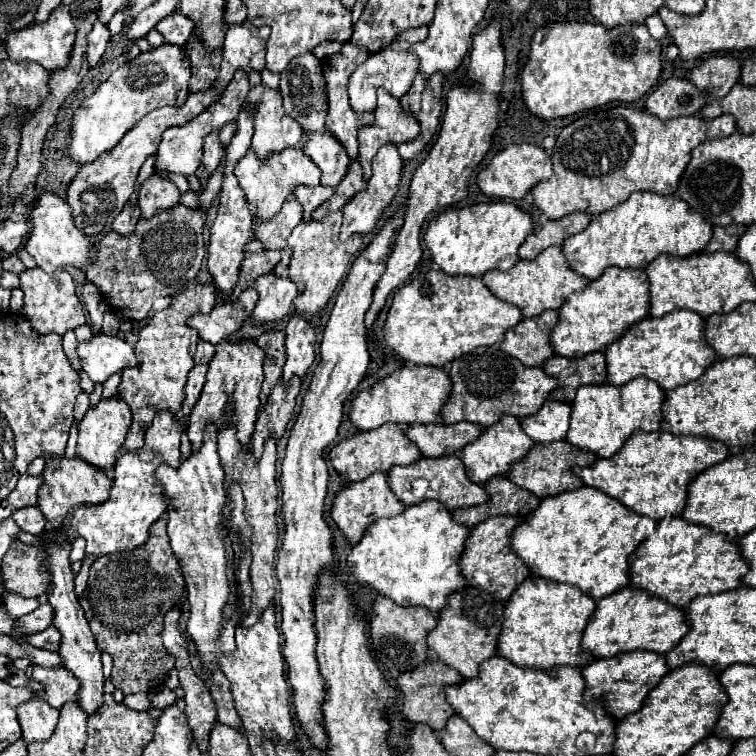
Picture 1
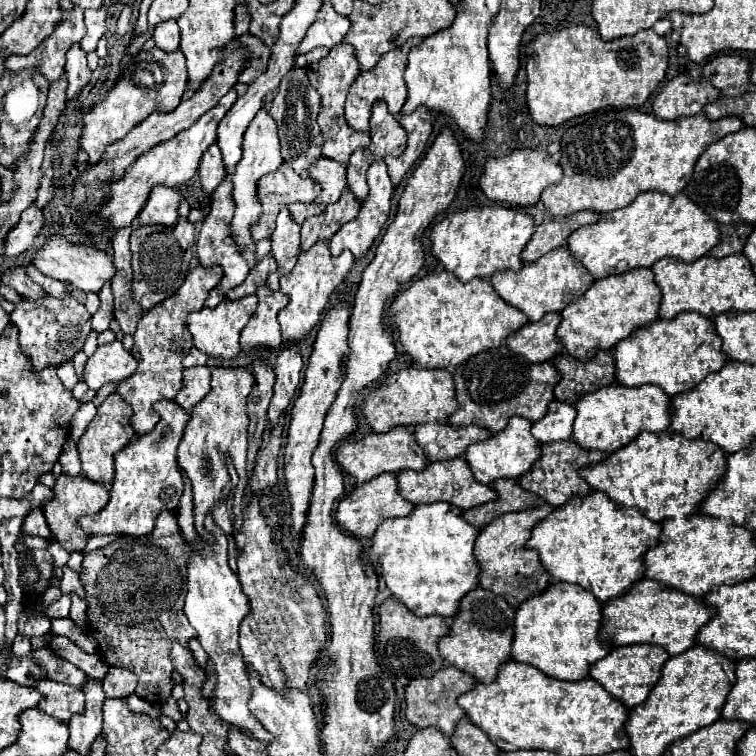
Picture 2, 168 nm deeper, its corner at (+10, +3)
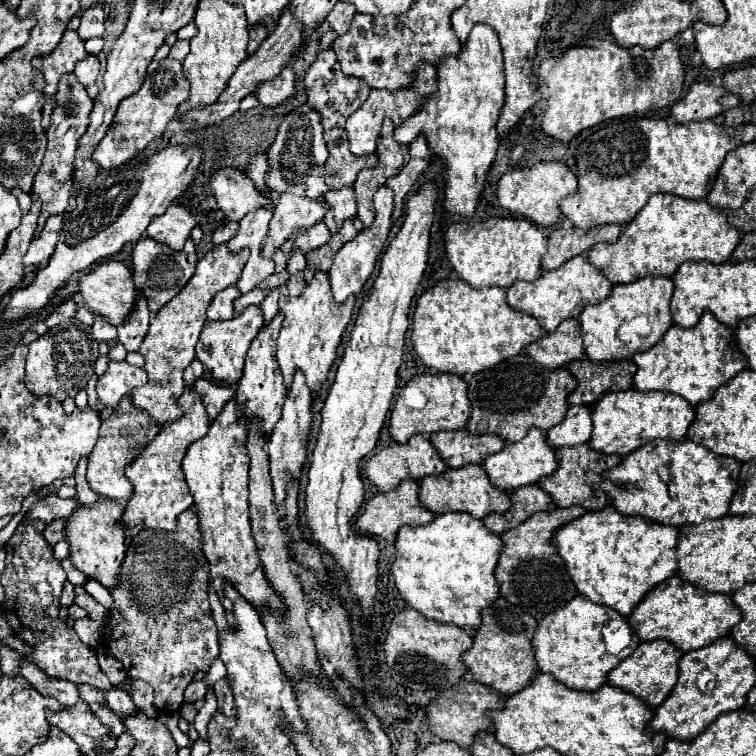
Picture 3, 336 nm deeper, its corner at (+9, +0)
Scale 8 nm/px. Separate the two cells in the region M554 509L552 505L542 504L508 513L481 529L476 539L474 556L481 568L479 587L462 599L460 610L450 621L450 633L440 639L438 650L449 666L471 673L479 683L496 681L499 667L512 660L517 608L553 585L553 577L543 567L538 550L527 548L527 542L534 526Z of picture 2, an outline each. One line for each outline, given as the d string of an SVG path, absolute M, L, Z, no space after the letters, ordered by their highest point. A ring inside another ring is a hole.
M542 504L525 511L508 513L480 530L474 548L474 556L481 568L479 587L498 594L509 605L519 608L524 601L544 593L553 585L553 577L543 567L538 550L527 548L527 542L534 526L553 513L554 509L552 505Z
M477 587L462 599L460 610L455 618L450 621L450 633L438 642L440 655L445 657L449 666L456 667L465 673L471 673L479 683L492 683L497 679L499 667L512 660L512 641L514 640L514 620L517 608L512 607L498 594Z

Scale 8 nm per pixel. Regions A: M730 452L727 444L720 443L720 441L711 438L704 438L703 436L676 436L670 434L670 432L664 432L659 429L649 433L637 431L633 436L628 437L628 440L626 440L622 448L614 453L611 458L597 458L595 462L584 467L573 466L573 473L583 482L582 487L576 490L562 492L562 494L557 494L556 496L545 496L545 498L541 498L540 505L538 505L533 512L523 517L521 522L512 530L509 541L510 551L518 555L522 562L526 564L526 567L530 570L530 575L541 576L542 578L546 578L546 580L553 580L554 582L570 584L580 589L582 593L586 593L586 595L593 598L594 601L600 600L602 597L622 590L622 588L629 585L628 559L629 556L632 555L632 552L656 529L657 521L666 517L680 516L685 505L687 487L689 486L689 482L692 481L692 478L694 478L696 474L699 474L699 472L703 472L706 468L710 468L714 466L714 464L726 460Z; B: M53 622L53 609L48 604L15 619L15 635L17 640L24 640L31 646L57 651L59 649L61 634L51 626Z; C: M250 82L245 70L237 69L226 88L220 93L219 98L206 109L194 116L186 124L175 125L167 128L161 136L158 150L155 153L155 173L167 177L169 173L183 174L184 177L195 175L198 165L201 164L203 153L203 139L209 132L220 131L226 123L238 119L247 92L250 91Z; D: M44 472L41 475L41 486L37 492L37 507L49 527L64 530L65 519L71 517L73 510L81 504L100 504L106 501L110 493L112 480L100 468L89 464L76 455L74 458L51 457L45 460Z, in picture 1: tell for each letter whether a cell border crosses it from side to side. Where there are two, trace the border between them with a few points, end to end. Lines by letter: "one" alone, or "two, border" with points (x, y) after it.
A: two, border (583, 485), (596, 487), (612, 495), (630, 510), (657, 520)
B: two, border (50, 626), (42, 631), (30, 633), (24, 639)
C: one
D: one

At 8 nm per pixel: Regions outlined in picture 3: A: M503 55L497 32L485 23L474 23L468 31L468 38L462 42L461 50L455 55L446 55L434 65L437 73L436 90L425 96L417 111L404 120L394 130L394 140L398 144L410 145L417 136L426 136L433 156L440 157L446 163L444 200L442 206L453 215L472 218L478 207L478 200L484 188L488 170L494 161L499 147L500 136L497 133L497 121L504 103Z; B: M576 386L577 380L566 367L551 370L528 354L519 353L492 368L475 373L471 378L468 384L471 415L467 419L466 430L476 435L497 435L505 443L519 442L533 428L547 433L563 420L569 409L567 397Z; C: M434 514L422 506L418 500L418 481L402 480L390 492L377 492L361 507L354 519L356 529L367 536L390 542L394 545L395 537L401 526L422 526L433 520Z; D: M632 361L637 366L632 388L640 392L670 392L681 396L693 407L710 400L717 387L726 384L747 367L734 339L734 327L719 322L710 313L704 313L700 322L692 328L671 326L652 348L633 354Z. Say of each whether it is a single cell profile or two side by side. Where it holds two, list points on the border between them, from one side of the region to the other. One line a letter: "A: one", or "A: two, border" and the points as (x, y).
A: one
B: one
C: one
D: one

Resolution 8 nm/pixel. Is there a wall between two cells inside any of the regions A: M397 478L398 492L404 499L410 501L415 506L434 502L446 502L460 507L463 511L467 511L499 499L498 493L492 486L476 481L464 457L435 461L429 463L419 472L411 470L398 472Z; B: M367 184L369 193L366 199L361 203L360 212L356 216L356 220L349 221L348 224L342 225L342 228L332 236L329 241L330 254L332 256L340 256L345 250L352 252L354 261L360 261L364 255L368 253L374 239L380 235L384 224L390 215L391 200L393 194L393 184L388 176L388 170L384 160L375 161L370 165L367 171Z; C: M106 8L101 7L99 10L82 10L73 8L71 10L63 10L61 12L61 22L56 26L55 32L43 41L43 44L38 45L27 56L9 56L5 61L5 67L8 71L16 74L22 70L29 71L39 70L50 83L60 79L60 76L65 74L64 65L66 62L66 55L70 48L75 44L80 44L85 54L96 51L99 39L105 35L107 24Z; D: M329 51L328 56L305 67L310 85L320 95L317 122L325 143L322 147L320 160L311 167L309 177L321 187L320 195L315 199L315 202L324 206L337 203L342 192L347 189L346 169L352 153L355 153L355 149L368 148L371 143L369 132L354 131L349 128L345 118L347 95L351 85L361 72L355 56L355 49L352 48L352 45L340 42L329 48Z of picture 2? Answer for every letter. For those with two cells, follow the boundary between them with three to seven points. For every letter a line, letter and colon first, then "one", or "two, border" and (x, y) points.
A: one
B: one
C: two, border (84, 10), (85, 32), (80, 43)
D: two, border (321, 156), (334, 160), (346, 164)

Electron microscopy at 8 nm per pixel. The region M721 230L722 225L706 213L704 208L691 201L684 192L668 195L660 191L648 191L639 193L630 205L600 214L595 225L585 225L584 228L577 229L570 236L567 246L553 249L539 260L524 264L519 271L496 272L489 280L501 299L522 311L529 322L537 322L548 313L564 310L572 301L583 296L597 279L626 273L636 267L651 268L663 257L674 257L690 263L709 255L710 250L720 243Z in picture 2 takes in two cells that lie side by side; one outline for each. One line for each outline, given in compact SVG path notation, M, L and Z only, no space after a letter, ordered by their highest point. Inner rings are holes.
M660 191L639 193L630 205L612 212L600 214L600 219L595 225L585 225L577 229L568 240L568 249L585 265L588 272L596 279L610 275L617 275L636 269L636 267L651 268L656 261L663 257L674 257L690 263L709 255L716 245L720 243L722 225L719 225L713 216L704 211L684 194L668 195Z
M562 246L537 261L524 264L519 271L496 272L489 280L501 299L522 311L529 322L537 322L548 313L564 310L572 301L583 296L597 279L572 255L568 246Z

